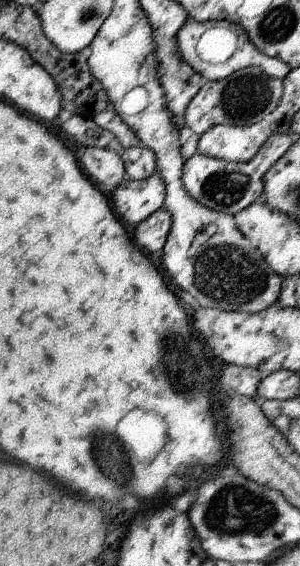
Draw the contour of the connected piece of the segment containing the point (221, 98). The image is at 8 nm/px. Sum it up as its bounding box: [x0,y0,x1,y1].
[184,67,284,136]

